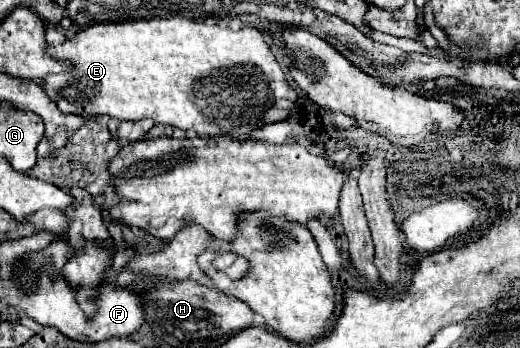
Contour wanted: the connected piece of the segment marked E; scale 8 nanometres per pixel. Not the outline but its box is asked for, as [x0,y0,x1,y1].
[42,17,296,139]

